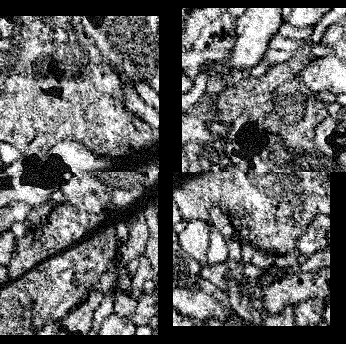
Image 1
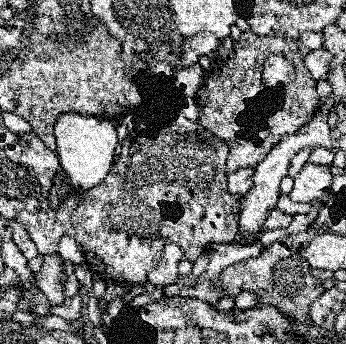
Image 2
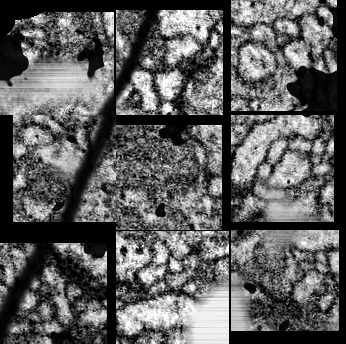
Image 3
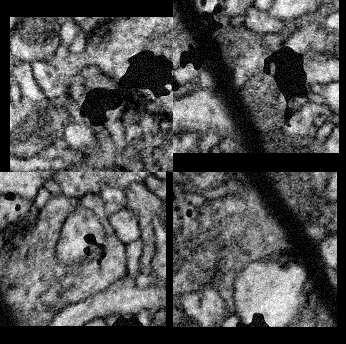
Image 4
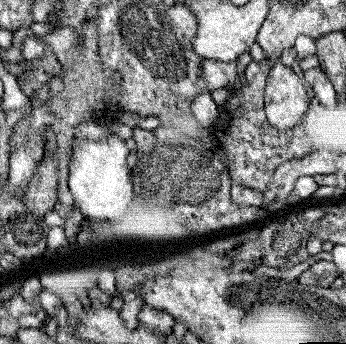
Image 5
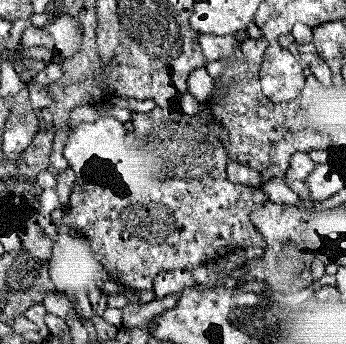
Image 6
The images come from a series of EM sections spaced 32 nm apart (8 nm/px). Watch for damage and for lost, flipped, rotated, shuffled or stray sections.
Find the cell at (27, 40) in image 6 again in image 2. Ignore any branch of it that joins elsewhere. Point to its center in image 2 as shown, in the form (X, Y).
(2, 39)

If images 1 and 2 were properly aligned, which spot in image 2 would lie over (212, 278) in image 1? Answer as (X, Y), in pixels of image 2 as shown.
(66, 315)

